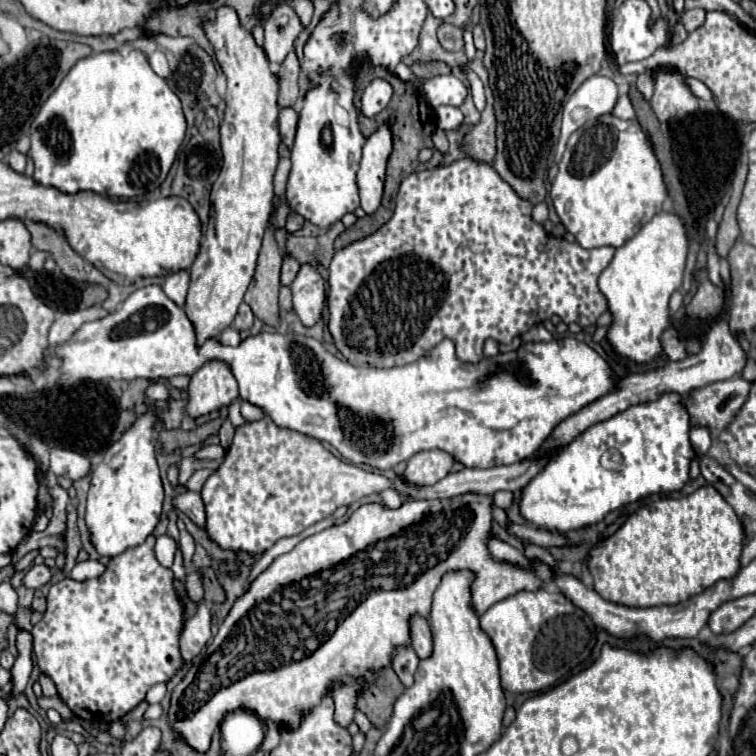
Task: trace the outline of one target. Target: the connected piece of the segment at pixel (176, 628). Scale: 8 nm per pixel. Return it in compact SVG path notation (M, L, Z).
M149 535L145 543L113 557L101 577L87 581L65 577L51 585L47 611L31 631L33 651L39 669L55 681L59 697L77 717L101 723L117 721L145 699L149 687L165 683L175 675L181 665L179 637L185 623L185 609L173 587L173 579L173 571L157 561L155 537Z

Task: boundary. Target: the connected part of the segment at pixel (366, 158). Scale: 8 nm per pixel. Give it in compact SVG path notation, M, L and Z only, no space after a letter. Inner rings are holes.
M381 123L377 131L367 139L363 147L361 169L357 173L357 185L361 195L361 207L365 213L377 211L383 197L385 167L393 151L393 135L389 123Z

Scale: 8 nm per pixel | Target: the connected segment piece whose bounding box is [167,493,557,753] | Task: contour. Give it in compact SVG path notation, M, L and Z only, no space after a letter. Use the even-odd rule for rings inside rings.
M463 493L451 499L405 501L399 509L365 503L353 511L345 523L309 535L289 553L279 555L249 583L249 589L237 597L225 621L219 625L217 635L205 647L203 659L195 659L185 677L175 685L171 707L167 709L167 723L173 735L197 753L207 753L211 737L223 717L237 707L249 707L281 729L297 729L301 719L321 703L323 693L329 689L335 703L335 723L349 727L363 685L371 683L375 671L391 667L395 647L411 645L409 621L413 615L429 617L433 593L445 573L467 569L475 575L471 583L471 607L477 615L483 615L493 603L517 591L537 591L553 581L557 569L539 559L529 559L527 567L493 559L487 549L487 541L495 537L491 507L493 499L481 493ZM343 561L363 563L343 573Z

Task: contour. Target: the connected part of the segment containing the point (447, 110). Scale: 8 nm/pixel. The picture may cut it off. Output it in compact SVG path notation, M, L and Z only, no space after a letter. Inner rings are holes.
M437 107L437 127L439 129L459 129L463 123L463 113L457 107Z

